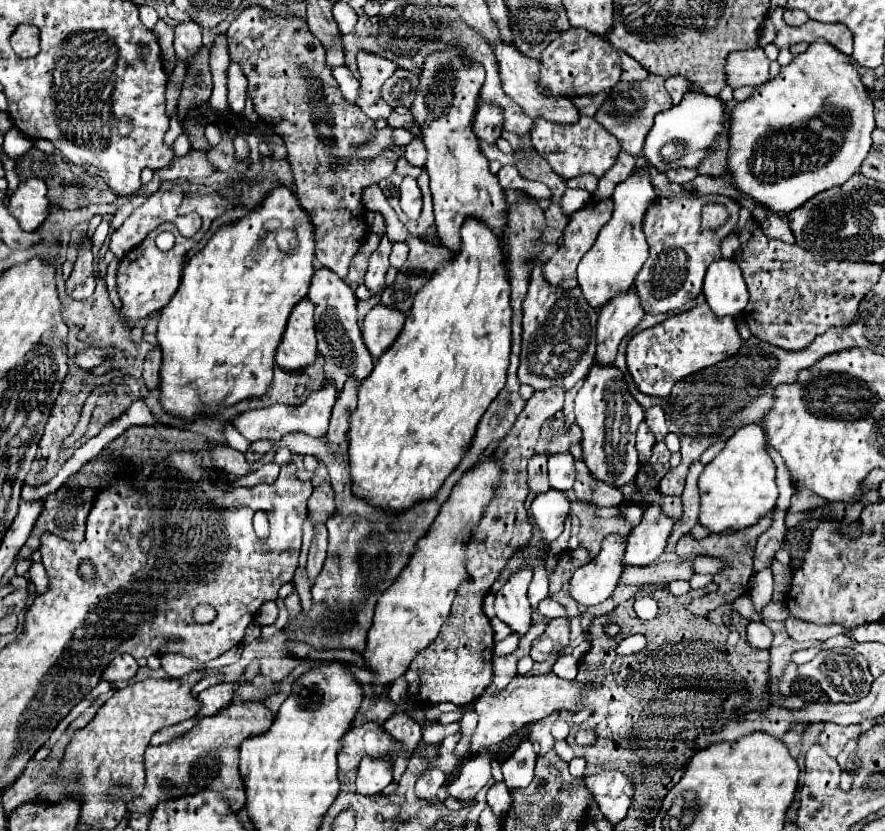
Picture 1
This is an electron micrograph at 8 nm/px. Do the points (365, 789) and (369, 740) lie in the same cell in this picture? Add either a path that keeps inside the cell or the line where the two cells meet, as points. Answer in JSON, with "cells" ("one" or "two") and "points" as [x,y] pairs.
{"cells":"two","points":[[356,771],[358,770],[360,761],[364,757],[373,757],[374,759],[385,759],[393,761]]}

